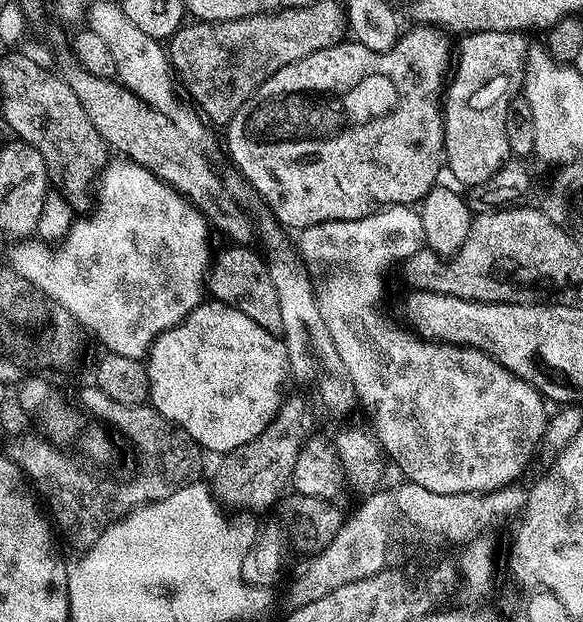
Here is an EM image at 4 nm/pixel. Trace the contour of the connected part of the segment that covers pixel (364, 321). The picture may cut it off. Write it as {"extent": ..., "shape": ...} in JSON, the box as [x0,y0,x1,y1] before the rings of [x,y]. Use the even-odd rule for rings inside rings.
{"extent":[299,205,550,493],"shape":[[[393,205],[391,207],[381,207],[372,215],[367,215],[361,219],[347,219],[346,221],[330,221],[329,223],[319,223],[303,228],[299,232],[300,251],[299,254],[305,260],[312,263],[329,263],[332,267],[340,267],[324,284],[319,284],[318,298],[320,300],[320,312],[322,321],[326,321],[326,329],[330,329],[330,337],[334,337],[334,355],[341,359],[343,370],[346,372],[352,384],[356,386],[356,395],[361,404],[372,409],[372,415],[376,418],[374,432],[380,444],[384,447],[384,454],[389,460],[392,459],[400,466],[400,471],[405,480],[409,483],[422,485],[422,489],[430,489],[430,493],[482,493],[483,491],[497,491],[503,486],[515,484],[523,473],[524,466],[532,459],[532,454],[536,451],[536,446],[541,446],[544,438],[544,430],[547,429],[550,416],[549,409],[544,408],[545,396],[531,387],[522,377],[510,373],[494,357],[490,357],[481,351],[475,351],[473,347],[457,347],[454,343],[437,343],[427,339],[421,339],[419,335],[411,333],[409,330],[394,327],[387,323],[382,316],[376,315],[376,306],[380,303],[380,294],[384,291],[384,279],[380,273],[387,269],[390,263],[403,261],[410,257],[410,253],[418,253],[424,246],[424,230],[422,229],[422,217],[419,210],[408,205]]]}

